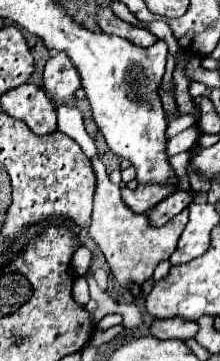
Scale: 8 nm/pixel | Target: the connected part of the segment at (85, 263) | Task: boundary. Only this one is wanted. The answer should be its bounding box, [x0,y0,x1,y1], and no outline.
[70,246,92,277]

